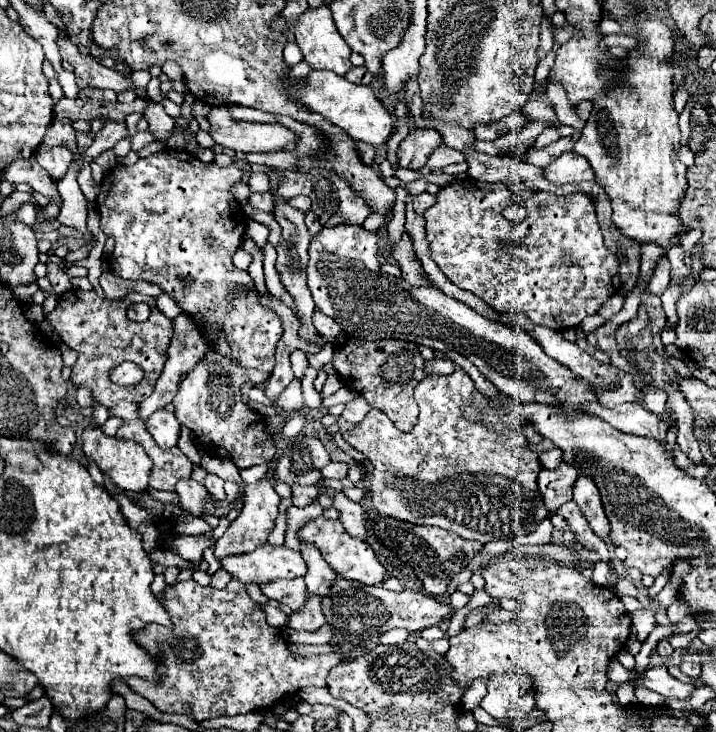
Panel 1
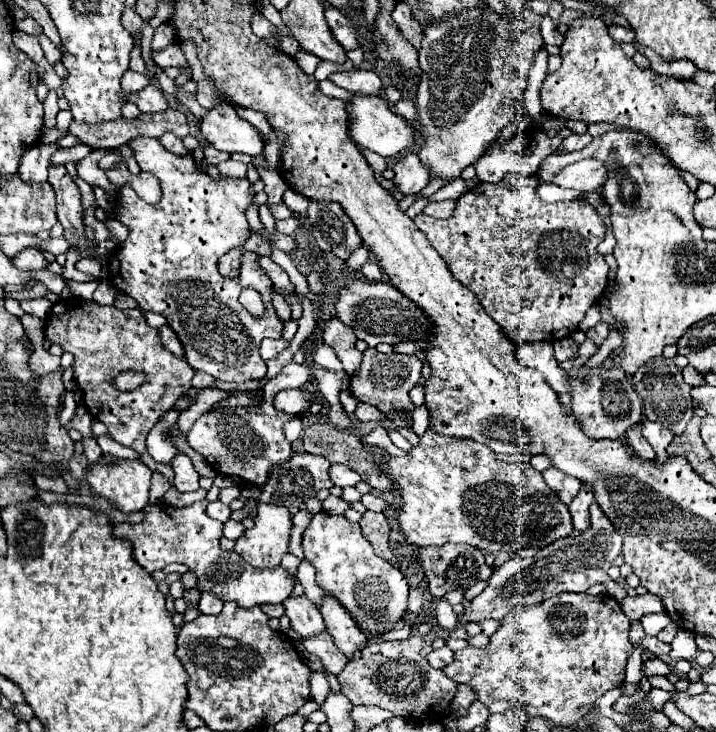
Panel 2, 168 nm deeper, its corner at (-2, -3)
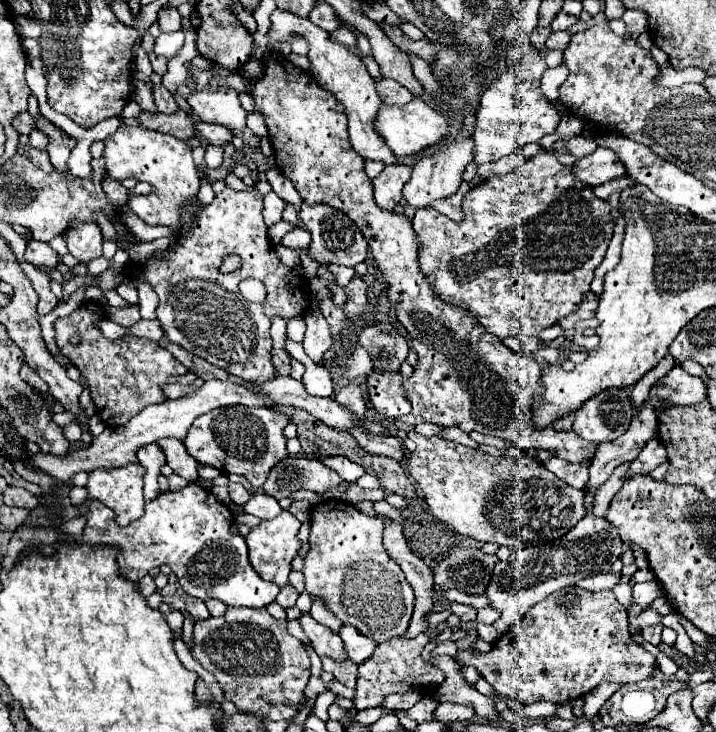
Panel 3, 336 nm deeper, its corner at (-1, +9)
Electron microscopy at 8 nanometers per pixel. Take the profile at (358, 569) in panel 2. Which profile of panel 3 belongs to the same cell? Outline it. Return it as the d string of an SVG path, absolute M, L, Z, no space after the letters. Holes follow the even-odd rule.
M326 500L314 506L310 512L310 552L304 558L302 568L306 592L312 600L322 600L336 618L348 626L354 626L360 634L372 638L378 644L406 632L414 606L414 592L406 582L400 566L386 552L382 544L382 532L384 522L378 516L366 516L344 500Z

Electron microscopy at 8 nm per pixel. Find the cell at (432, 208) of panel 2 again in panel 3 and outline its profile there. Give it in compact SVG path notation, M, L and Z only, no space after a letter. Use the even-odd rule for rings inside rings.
M462 182L460 188L458 188L458 192L456 192L454 196L444 198L444 200L436 200L436 202L432 204L432 208L438 210L438 212L442 212L444 216L448 216L450 220L458 222L458 220L462 220L462 216L464 216L464 212L462 212L462 198L464 198L464 194L466 194L468 190L470 190L468 182Z

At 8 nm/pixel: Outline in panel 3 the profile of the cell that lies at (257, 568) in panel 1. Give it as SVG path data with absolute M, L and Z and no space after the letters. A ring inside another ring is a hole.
M188 484L178 492L162 492L156 500L146 504L142 518L124 528L114 522L112 510L96 500L90 502L86 518L88 524L82 532L82 540L94 548L116 548L120 574L130 582L140 582L148 570L168 564L184 592L202 602L216 598L226 606L264 608L274 602L280 592L276 584L262 580L250 566L246 540L240 534L228 534L228 518L234 518L230 508L198 484Z

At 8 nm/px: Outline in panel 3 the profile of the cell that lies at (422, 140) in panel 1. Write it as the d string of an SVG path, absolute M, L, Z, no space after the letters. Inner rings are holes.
M396 164L396 166L386 166L374 180L374 200L382 210L394 210L394 206L402 198L402 188L406 180L410 180L412 168Z

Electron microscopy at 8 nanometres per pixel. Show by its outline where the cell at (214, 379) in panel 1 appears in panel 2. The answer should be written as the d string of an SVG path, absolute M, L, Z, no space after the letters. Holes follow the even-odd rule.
M269 404L259 406L259 410L255 410L255 408L229 408L229 410L227 408L211 408L195 420L193 428L187 434L187 442L195 452L199 452L213 466L213 470L217 470L221 474L243 478L255 486L263 486L267 482L269 470L275 464L289 460L293 454L293 446L285 440L285 434L283 434L283 422L287 422L289 418L291 416L287 416L287 414L273 412L273 406L269 406Z

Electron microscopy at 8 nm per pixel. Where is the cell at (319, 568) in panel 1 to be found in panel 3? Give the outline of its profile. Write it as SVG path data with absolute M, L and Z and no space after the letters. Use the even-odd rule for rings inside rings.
M344 626L340 630L340 638L342 638L344 648L354 664L362 664L362 660L368 660L372 656L374 648L378 646L374 640L358 634L352 626Z

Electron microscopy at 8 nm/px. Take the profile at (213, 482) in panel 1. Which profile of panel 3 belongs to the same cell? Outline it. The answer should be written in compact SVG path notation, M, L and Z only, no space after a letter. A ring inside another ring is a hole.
M228 484L228 490L230 490L230 500L234 504L246 504L250 500L250 494L246 492L246 488L242 484Z

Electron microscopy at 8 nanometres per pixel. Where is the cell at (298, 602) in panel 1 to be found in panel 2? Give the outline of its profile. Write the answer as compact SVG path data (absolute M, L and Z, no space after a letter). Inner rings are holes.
M289 596L285 602L285 614L291 620L291 626L301 636L313 636L325 630L323 618L317 610L317 606L307 596Z

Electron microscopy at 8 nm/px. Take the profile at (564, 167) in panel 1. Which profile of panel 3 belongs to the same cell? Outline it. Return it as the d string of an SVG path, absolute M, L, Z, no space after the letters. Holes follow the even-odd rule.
M598 146L592 154L576 160L574 174L578 180L582 180L588 186L600 186L608 180L622 178L628 172L616 152Z

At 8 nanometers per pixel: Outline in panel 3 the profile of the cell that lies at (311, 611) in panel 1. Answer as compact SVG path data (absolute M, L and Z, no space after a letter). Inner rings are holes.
M322 660L322 664L324 664L324 670L326 672L330 672L338 682L342 682L344 686L348 686L348 688L356 688L356 678L358 678L358 666L352 662L352 660L348 660L346 664L338 664L338 662L334 662L334 660Z

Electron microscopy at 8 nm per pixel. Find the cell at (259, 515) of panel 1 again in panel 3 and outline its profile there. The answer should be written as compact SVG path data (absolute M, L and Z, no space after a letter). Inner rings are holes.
M284 510L274 520L264 520L260 526L252 528L252 532L246 536L246 542L248 542L248 548L250 548L252 568L258 572L258 576L278 584L280 588L288 584L288 574L292 570L292 560L296 558L296 554L300 550L300 542L296 538L298 528L300 528L298 518Z

